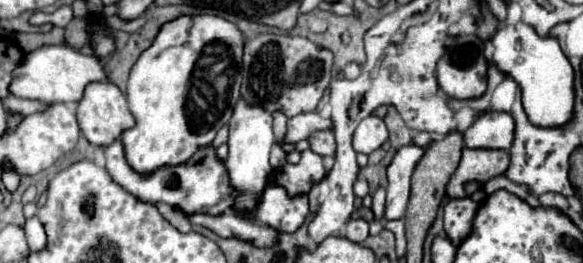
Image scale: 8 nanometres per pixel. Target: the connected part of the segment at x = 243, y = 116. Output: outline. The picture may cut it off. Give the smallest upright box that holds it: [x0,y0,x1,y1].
[225,97,275,213]

